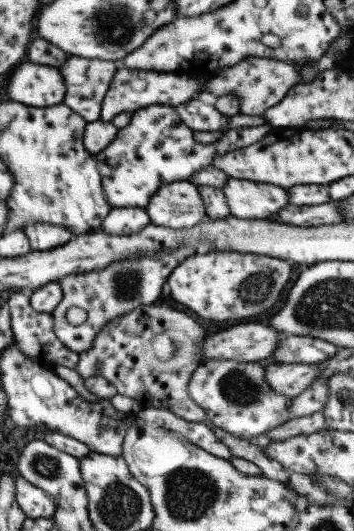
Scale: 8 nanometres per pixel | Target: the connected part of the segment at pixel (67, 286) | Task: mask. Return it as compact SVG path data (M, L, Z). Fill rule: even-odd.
M182 246L173 249L173 251L161 251L149 257L127 257L121 261L111 263L109 267L103 269L93 269L93 271L85 271L85 273L75 273L75 275L67 275L61 277L57 282L61 286L63 297L59 305L52 311L53 331L57 335L57 339L71 351L80 353L89 350L93 344L95 334L113 318L119 318L127 314L127 312L145 304L161 302L163 300L162 290L163 284L173 272L173 269L189 258L189 256L197 253L195 248L190 246ZM71 307L79 307L85 309L87 320L80 325L72 325L65 318L67 309Z

